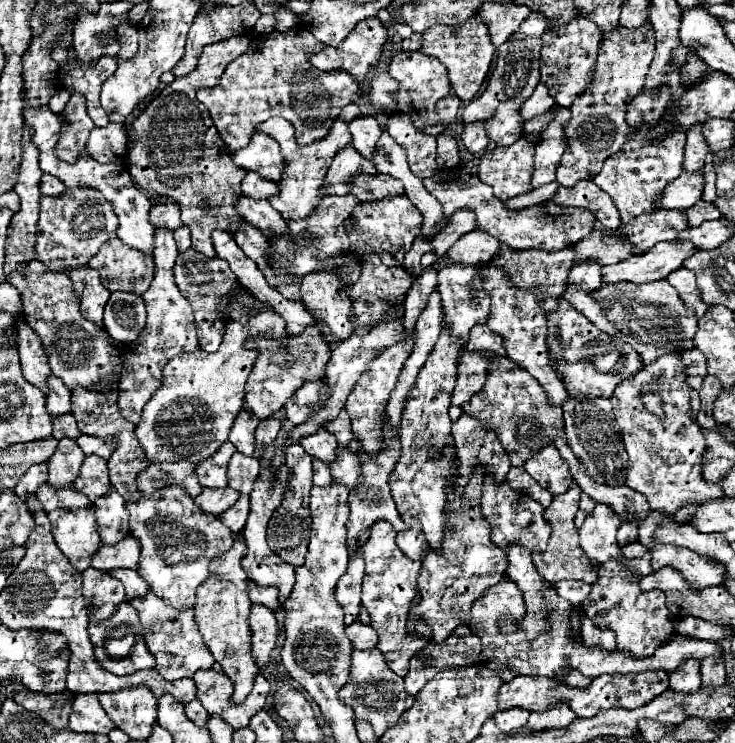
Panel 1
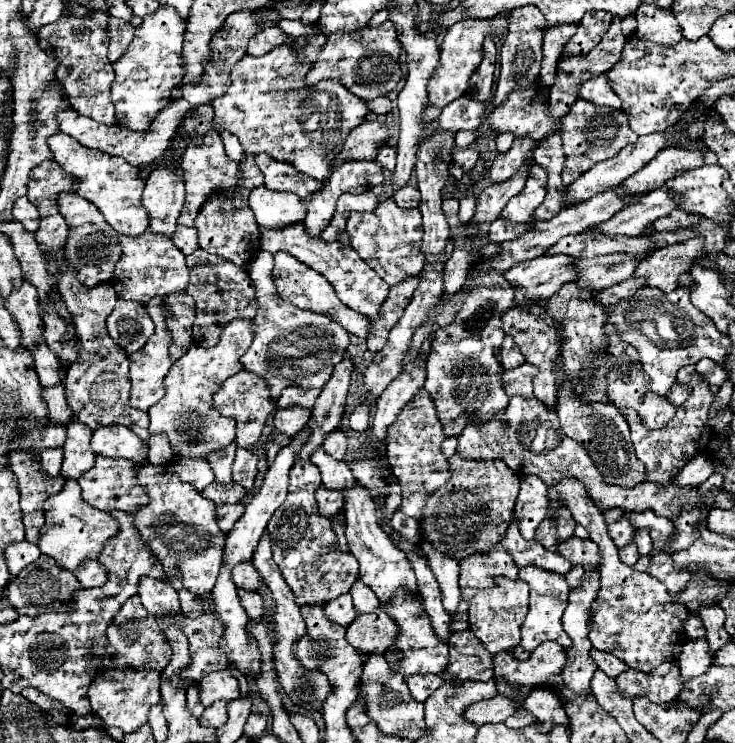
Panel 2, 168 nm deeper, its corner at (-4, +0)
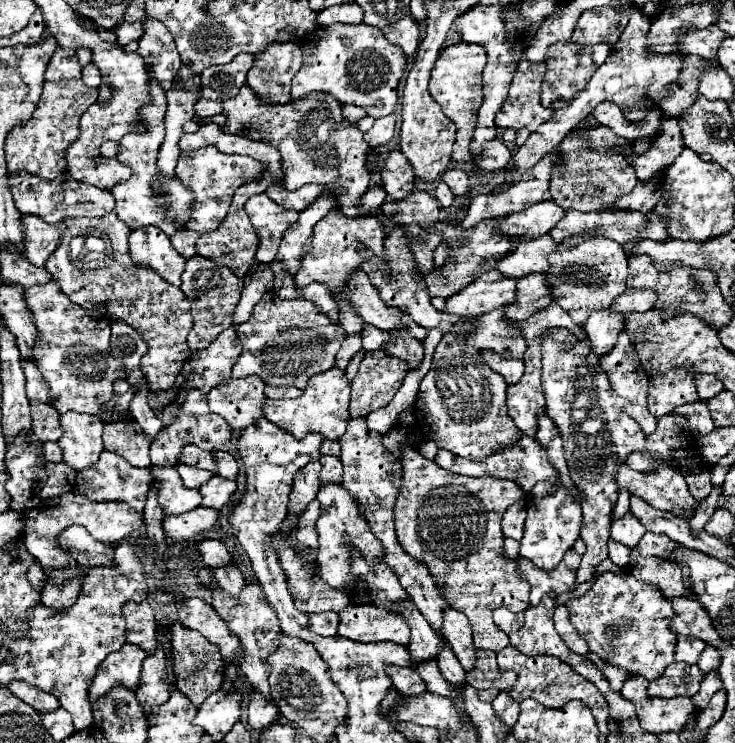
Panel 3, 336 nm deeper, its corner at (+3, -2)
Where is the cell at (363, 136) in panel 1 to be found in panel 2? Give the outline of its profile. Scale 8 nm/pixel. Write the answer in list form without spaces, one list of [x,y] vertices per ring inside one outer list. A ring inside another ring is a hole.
[[[382,143],[382,147],[378,147],[378,151],[376,151],[374,161],[380,163],[384,169],[394,171],[394,167],[396,167],[396,149],[390,147],[388,143]]]

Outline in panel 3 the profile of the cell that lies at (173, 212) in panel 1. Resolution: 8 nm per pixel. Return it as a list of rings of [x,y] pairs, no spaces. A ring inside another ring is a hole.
[[[201,147],[197,151],[189,151],[189,153],[181,153],[179,163],[177,163],[177,177],[189,185],[197,199],[193,203],[193,211],[191,211],[191,219],[187,223],[187,229],[191,231],[199,231],[199,233],[209,233],[215,231],[219,227],[219,223],[225,219],[233,193],[237,187],[247,185],[247,181],[259,181],[259,177],[263,175],[263,171],[267,169],[267,165],[261,165],[257,159],[253,157],[243,157],[243,155],[225,155],[221,151],[217,151],[217,147]]]

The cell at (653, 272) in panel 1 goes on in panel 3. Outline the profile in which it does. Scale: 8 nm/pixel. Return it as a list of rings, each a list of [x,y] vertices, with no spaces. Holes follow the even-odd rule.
[[[609,309],[591,313],[583,329],[589,335],[591,349],[595,349],[595,355],[603,357],[615,347],[617,335],[623,331],[623,315],[611,313]]]

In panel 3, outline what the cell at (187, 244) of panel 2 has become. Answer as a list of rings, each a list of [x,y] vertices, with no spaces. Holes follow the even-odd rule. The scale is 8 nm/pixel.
[[[181,229],[181,231],[177,231],[173,237],[171,237],[171,243],[173,243],[173,247],[185,257],[185,259],[189,259],[191,255],[195,257],[197,253],[195,253],[195,241],[201,237],[201,233],[197,233],[197,231],[189,231],[189,229]]]

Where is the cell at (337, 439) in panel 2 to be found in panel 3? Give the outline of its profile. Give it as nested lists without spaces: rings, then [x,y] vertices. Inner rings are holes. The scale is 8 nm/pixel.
[[[323,455],[321,459],[321,465],[323,465],[323,471],[321,471],[321,485],[327,485],[327,483],[341,483],[341,461],[337,457],[331,457],[331,455]]]

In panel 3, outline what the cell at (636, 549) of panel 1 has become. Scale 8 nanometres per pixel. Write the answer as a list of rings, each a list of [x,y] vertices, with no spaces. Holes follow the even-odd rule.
[[[609,541],[609,559],[619,565],[619,567],[625,567],[629,563],[629,553],[631,549],[625,547],[623,543],[617,543],[617,541]]]

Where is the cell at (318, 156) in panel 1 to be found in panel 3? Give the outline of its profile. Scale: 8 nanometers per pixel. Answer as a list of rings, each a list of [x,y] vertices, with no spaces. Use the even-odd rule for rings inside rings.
[[[387,115],[387,117],[381,117],[381,119],[375,119],[375,125],[365,133],[365,141],[371,145],[371,147],[381,147],[385,143],[391,141],[393,137],[393,131],[395,131],[395,115]]]

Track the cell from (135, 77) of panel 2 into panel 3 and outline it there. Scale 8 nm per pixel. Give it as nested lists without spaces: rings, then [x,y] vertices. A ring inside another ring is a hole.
[[[151,81],[151,97],[153,101],[141,109],[141,115],[145,119],[145,133],[129,133],[121,139],[121,151],[119,151],[119,161],[123,165],[129,165],[133,169],[133,177],[129,181],[123,181],[113,187],[113,195],[117,199],[115,213],[121,221],[125,221],[131,229],[155,225],[159,227],[165,235],[171,235],[179,229],[185,229],[187,223],[187,213],[191,213],[191,201],[195,201],[195,195],[179,177],[167,179],[163,173],[159,173],[159,167],[155,167],[155,161],[159,157],[159,147],[165,137],[165,127],[163,127],[163,117],[165,117],[165,91],[159,87],[157,81]]]

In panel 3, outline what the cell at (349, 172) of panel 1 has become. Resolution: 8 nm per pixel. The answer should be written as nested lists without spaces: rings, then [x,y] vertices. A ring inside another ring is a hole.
[[[333,193],[321,195],[311,207],[301,211],[299,221],[295,225],[291,225],[291,229],[287,229],[287,233],[283,233],[283,241],[281,241],[281,247],[279,247],[279,253],[275,255],[275,259],[283,261],[283,265],[287,265],[287,271],[291,271],[295,275],[295,271],[301,265],[303,247],[311,241],[315,223],[321,221],[335,207],[337,207],[337,197]]]

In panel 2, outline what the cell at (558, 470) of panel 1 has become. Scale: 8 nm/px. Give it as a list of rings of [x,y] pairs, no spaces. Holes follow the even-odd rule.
[[[566,475],[566,479],[554,483],[552,487],[560,493],[562,501],[570,509],[576,523],[584,525],[590,533],[590,539],[594,543],[598,543],[598,547],[600,547],[600,557],[602,557],[602,561],[600,561],[600,591],[598,591],[598,597],[594,599],[594,603],[592,603],[592,627],[590,627],[592,645],[596,649],[604,649],[604,651],[614,653],[628,667],[644,671],[644,673],[652,671],[658,663],[676,661],[678,655],[680,655],[682,643],[686,643],[686,631],[684,631],[684,621],[688,617],[686,607],[676,603],[670,597],[670,593],[666,591],[666,587],[662,583],[658,583],[658,579],[650,577],[648,573],[638,573],[634,567],[626,567],[626,563],[622,563],[622,559],[618,559],[618,549],[614,547],[614,541],[610,539],[610,535],[606,531],[602,511],[594,507],[594,503],[586,495],[586,489],[582,487],[582,483],[578,483],[578,479]]]

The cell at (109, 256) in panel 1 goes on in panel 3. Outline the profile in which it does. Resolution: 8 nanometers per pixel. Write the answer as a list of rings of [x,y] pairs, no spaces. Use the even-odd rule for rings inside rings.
[[[155,227],[135,229],[129,235],[131,257],[157,271],[171,285],[181,285],[181,273],[185,271],[185,257],[181,257],[169,237]]]

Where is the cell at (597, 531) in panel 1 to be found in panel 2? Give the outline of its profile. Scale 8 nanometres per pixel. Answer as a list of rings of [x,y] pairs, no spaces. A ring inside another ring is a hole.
[[[622,517],[622,519],[614,521],[614,523],[610,523],[610,525],[608,525],[608,531],[610,531],[610,537],[614,539],[616,547],[622,549],[622,547],[626,547],[626,545],[632,541],[634,527],[632,527],[632,525]]]

